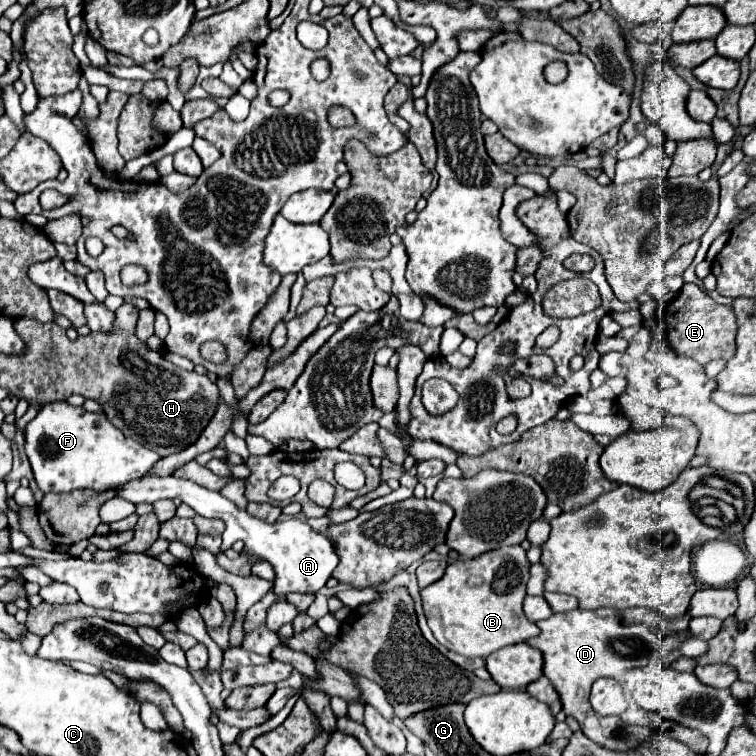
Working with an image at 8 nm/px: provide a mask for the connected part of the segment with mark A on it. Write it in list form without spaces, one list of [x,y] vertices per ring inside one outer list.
[[[167,476],[167,478],[139,478],[139,480],[131,480],[129,484],[117,488],[119,496],[139,504],[139,502],[155,502],[159,498],[181,498],[181,502],[189,504],[199,516],[205,518],[219,518],[225,522],[225,534],[223,534],[223,544],[219,552],[225,552],[227,548],[231,548],[233,542],[243,540],[245,542],[245,550],[249,556],[261,556],[263,560],[271,562],[277,578],[275,578],[275,590],[277,596],[285,596],[289,592],[317,592],[319,588],[323,588],[327,584],[327,580],[331,578],[331,572],[337,568],[337,554],[335,548],[331,544],[331,540],[313,530],[307,522],[299,520],[299,518],[289,518],[285,522],[275,522],[275,524],[267,524],[251,514],[247,514],[245,510],[237,508],[231,500],[227,500],[225,496],[221,496],[219,492],[207,490],[191,480],[181,480],[175,476]]]

